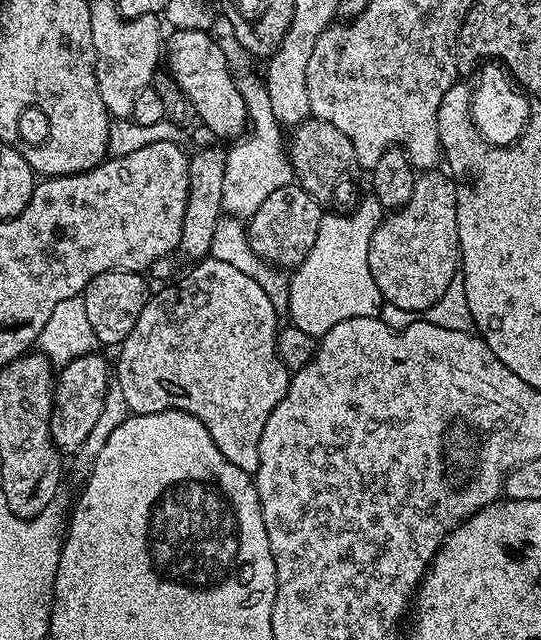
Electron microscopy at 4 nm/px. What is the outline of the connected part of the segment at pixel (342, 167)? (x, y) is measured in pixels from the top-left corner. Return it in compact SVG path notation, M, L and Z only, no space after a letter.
M313 116L307 118L301 126L293 131L293 134L294 139L291 137L288 142L288 155L297 185L306 189L327 211L349 212L353 210L358 205L362 194L360 192L362 169L358 165L358 157L355 156L352 140L348 140L348 136L344 136L344 132L340 132L340 128L332 128L332 124Z

